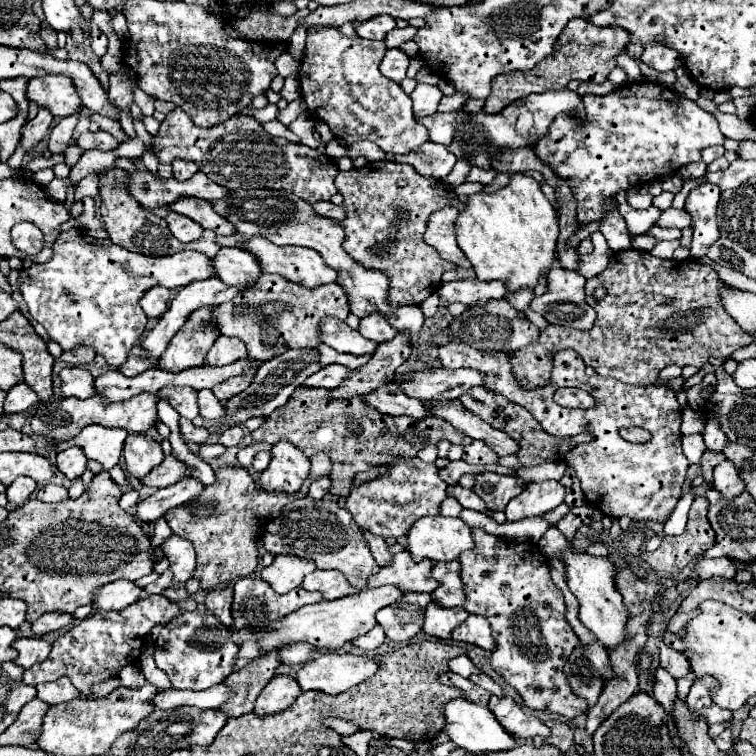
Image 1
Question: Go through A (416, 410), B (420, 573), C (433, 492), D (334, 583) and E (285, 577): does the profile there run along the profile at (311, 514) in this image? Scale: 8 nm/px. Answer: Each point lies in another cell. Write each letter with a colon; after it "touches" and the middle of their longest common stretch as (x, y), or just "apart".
A: apart
B: touches (372, 576)
C: touches (354, 519)
D: touches (340, 572)
E: touches (299, 556)

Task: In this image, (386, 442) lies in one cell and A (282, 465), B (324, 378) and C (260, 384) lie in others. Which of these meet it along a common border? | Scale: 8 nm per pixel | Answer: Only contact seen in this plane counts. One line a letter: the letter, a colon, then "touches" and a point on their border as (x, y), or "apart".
A: touches (294, 446)
B: touches (317, 386)
C: touches (281, 406)

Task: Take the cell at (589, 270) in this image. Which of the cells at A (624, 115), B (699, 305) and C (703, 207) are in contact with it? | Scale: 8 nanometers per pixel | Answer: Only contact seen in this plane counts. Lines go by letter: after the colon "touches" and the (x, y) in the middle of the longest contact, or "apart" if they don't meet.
A: touches (606, 240)
B: touches (604, 269)
C: apart

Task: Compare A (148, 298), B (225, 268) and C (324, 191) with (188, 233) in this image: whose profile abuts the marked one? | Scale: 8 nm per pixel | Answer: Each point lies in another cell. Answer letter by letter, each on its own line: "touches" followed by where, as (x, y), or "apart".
A: apart
B: apart
C: apart

